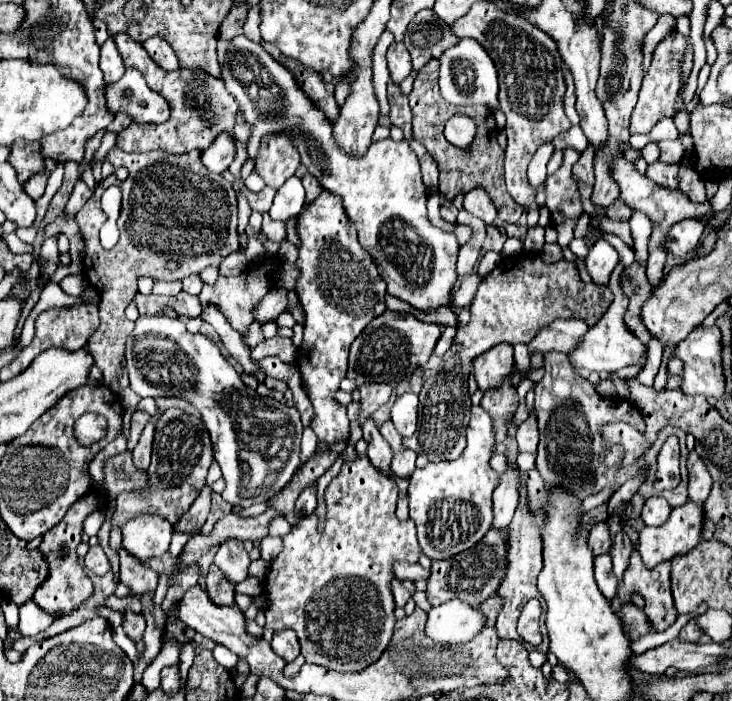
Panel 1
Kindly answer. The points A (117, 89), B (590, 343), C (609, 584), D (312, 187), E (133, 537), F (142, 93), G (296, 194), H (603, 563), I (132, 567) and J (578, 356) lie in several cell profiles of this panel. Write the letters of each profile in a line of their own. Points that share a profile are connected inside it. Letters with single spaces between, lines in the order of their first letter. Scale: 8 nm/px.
A F
B J
C H
D
E
G
I

